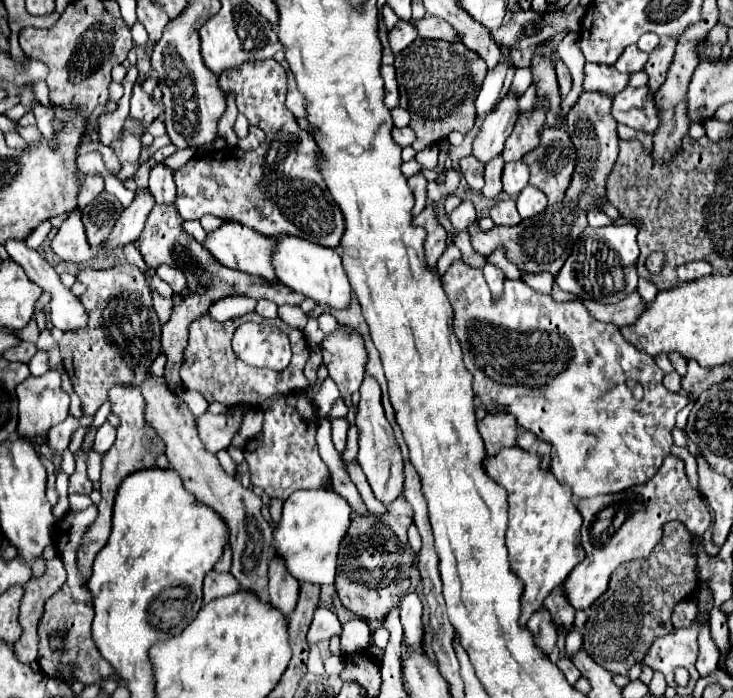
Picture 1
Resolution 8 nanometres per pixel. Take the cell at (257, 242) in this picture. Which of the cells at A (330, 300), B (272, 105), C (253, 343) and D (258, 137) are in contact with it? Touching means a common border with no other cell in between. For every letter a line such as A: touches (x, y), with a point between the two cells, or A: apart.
A: touches (271, 260)
B: touches (251, 228)
C: apart
D: apart

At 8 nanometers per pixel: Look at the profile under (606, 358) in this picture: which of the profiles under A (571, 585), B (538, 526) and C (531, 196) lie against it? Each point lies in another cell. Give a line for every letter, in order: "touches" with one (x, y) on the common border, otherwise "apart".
A: touches (627, 488)
B: touches (561, 484)
C: apart

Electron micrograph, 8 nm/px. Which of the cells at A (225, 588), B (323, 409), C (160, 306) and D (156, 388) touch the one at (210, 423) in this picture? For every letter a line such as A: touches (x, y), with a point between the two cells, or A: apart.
A: apart
B: apart
C: apart
D: touches (202, 440)

